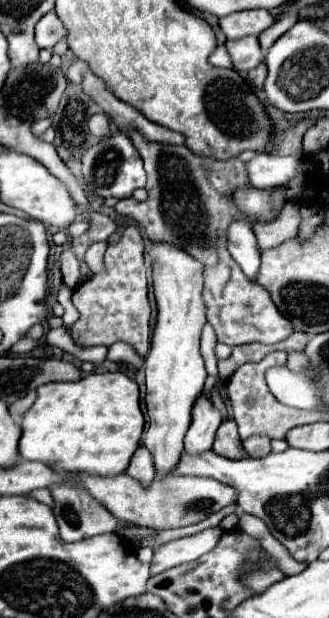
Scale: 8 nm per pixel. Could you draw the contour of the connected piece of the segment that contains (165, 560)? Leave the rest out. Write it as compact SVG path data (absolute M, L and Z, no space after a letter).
M206 528L194 536L186 536L186 538L178 538L172 540L160 548L154 550L154 558L150 562L150 574L160 574L166 572L174 566L180 566L184 562L192 562L196 558L200 558L202 554L210 552L218 540L222 536L222 528Z

